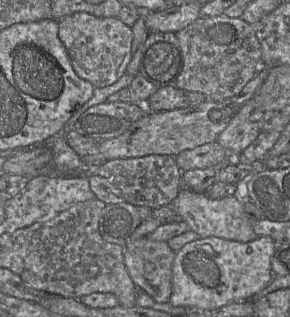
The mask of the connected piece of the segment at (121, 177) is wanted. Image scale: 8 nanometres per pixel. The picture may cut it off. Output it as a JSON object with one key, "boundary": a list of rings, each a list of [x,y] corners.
{"boundary":[[[148,155],[137,158],[122,158],[104,161],[98,166],[89,166],[89,175],[107,179],[119,189],[126,203],[154,210],[170,206],[183,187],[182,170],[171,155]]]}

